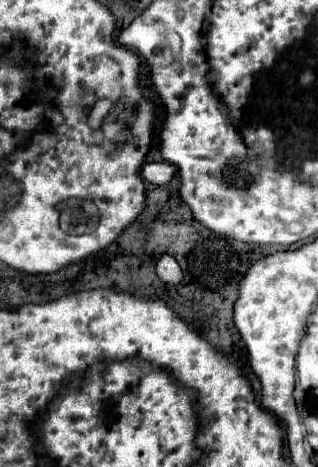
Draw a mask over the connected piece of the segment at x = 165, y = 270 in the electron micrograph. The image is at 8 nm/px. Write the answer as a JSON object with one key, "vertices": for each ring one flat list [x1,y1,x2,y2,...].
{"vertices":[[162,255,158,259,156,273,164,283,180,283,182,281,182,269,178,267,178,263,172,255]]}

